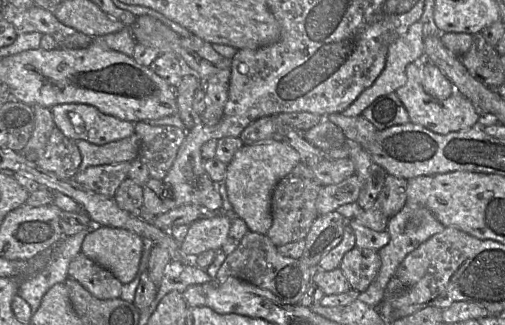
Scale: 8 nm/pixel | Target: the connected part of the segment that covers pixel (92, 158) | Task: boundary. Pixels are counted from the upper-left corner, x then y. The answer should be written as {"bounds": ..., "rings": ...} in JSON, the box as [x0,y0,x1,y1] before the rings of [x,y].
{"bounds":[76,133,140,171],"rings":[[[136,133],[105,145],[96,145],[86,140],[76,142],[82,155],[80,171],[93,166],[131,162],[139,155],[140,139]]]}

